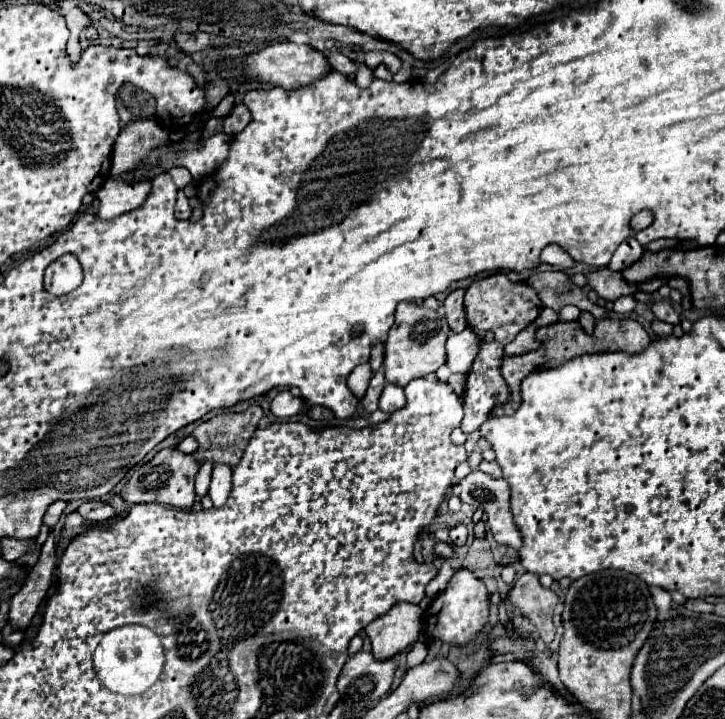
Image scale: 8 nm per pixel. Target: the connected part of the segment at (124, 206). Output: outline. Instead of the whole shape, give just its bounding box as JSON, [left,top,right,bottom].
[97,177,153,219]

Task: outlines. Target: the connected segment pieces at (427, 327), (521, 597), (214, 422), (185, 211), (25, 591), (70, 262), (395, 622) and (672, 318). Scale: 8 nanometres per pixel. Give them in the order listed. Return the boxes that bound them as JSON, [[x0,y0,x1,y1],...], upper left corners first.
[[385,303,451,387],[507,573,557,645],[193,405,263,467],[175,191,191,219],[9,533,55,629],[45,255,83,295],[365,603,423,659],[653,299,679,325]]

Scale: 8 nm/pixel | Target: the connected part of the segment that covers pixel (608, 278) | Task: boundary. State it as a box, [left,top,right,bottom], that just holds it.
[587,267,637,301]

